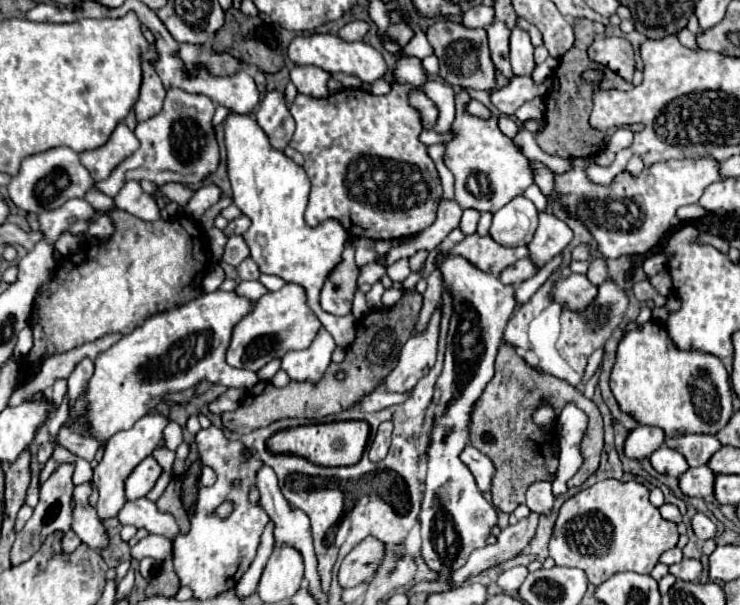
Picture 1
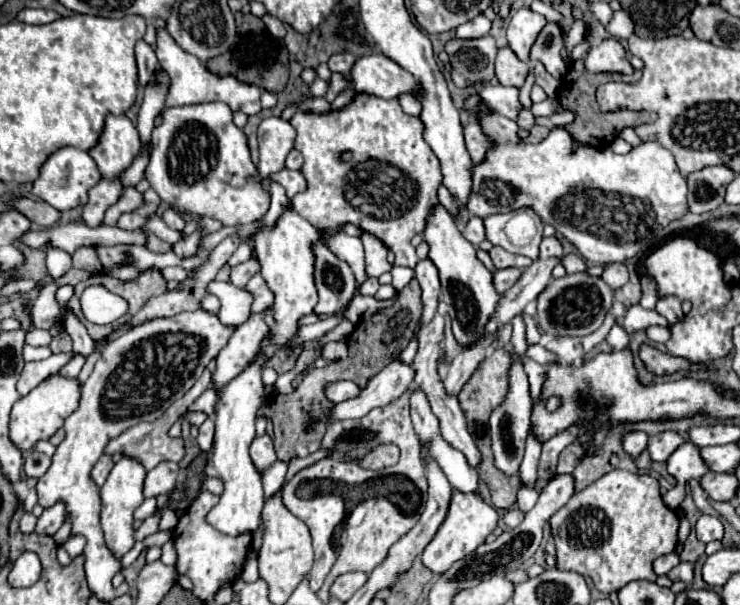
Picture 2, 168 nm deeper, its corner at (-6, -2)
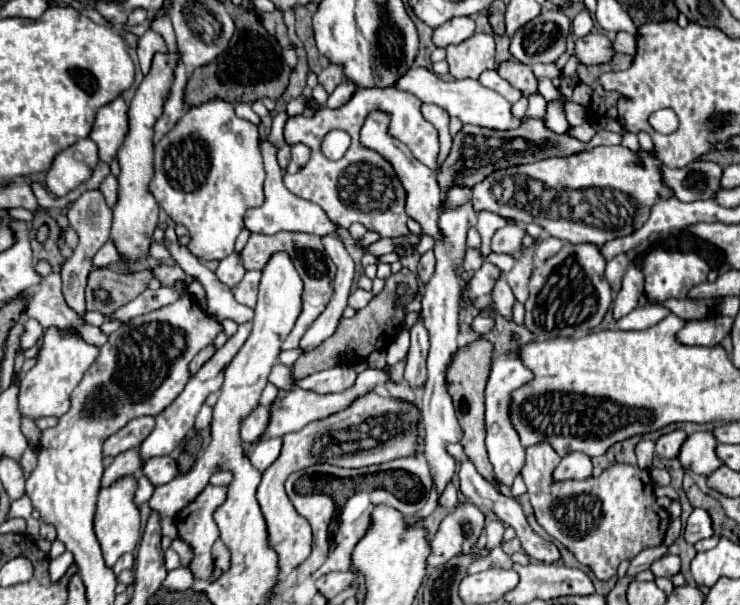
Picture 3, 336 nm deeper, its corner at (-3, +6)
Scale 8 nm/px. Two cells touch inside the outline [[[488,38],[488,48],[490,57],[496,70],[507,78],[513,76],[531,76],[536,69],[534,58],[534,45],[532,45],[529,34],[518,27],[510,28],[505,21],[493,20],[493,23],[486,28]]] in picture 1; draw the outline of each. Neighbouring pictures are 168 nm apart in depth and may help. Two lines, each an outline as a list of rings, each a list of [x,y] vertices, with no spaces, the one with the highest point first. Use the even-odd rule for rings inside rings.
[[[493,20],[486,28],[490,57],[496,70],[507,78],[513,78],[512,65],[510,63],[510,28],[505,21]]]
[[[512,27],[510,34],[510,63],[514,76],[531,76],[536,69],[534,45],[526,31]]]

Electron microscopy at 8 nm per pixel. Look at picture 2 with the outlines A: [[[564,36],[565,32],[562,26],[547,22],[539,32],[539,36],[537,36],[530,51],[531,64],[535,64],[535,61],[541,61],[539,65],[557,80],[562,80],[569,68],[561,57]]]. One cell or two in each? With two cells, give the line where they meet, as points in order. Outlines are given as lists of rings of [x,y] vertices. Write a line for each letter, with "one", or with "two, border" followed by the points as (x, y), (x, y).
A: one

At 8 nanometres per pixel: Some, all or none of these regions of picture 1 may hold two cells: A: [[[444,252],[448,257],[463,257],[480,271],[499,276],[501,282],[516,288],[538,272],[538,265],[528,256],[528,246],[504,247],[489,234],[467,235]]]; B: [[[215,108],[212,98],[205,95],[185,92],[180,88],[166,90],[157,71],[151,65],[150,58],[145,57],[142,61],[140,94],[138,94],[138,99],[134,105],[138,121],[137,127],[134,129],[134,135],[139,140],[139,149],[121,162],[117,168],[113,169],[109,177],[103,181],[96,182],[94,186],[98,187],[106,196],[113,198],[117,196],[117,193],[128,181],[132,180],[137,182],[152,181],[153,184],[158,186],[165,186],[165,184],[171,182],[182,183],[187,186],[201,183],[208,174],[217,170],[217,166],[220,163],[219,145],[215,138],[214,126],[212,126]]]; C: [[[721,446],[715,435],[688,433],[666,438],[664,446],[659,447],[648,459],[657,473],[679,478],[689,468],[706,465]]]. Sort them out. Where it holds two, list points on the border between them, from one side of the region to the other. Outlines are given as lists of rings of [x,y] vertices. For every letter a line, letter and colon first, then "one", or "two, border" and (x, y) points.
A: two, border (527, 256), (523, 256), (509, 264), (500, 273), (500, 276)
B: two, border (166, 90), (160, 111), (138, 122)
C: two, border (664, 446), (675, 449), (690, 467)

